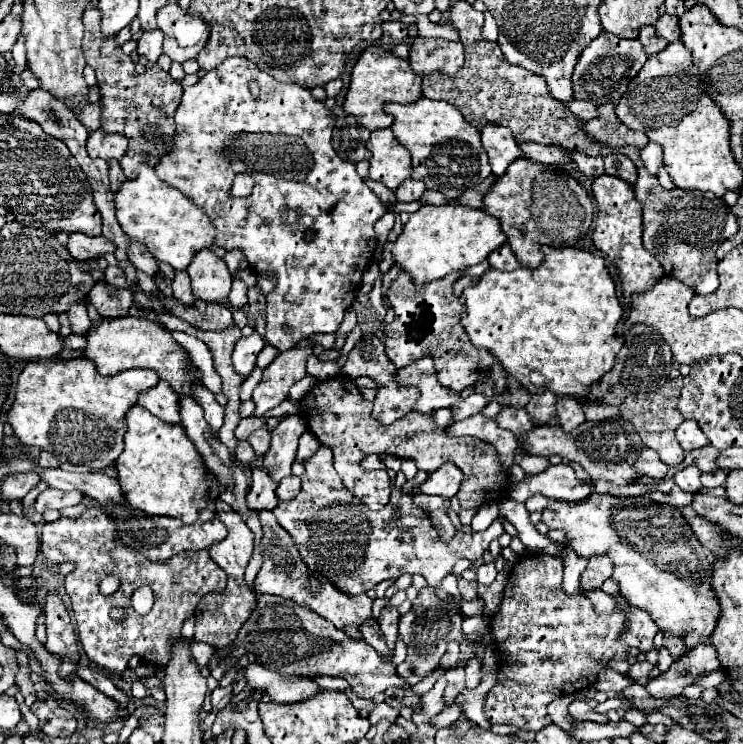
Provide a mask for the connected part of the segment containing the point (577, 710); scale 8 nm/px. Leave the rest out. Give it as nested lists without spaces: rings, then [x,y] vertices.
[[[583,701],[569,703],[569,715],[573,715],[573,719],[585,719],[585,721],[609,721],[605,715],[595,713],[595,709]]]

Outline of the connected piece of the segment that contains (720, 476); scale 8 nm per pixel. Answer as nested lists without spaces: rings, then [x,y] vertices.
[[[713,471],[713,473],[701,473],[701,483],[705,487],[719,487],[725,485],[727,473],[725,471]]]

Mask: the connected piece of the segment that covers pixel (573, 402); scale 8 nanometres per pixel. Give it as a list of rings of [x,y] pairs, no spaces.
[[[567,395],[557,397],[557,415],[559,415],[561,427],[567,433],[585,421],[583,405],[579,405],[579,401],[575,397],[567,397]]]

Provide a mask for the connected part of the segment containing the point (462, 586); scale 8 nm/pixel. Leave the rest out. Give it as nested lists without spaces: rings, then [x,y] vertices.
[[[459,579],[459,591],[461,591],[461,597],[471,601],[471,599],[479,599],[479,581],[465,581],[465,579]]]

